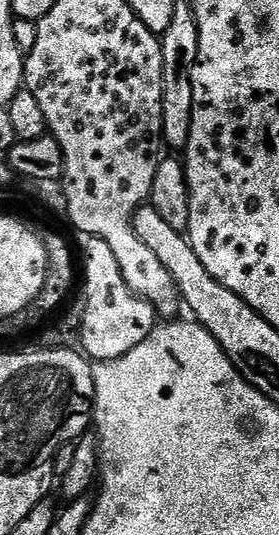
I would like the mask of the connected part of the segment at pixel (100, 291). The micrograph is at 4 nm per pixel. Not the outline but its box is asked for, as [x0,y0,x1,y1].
[80,236,159,362]

